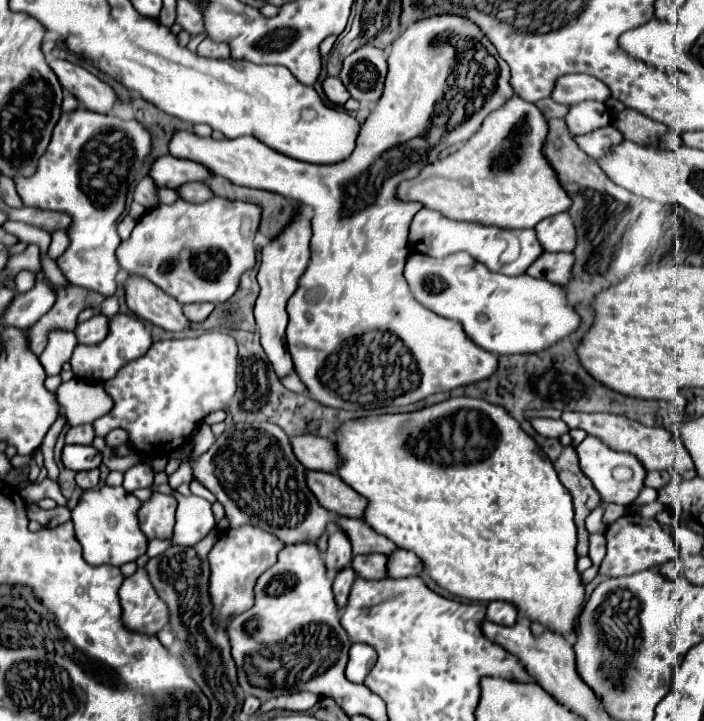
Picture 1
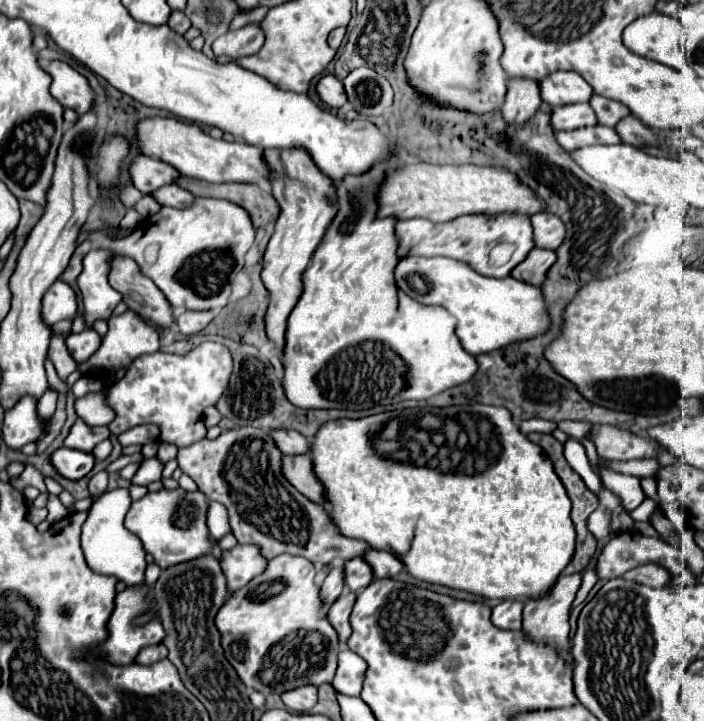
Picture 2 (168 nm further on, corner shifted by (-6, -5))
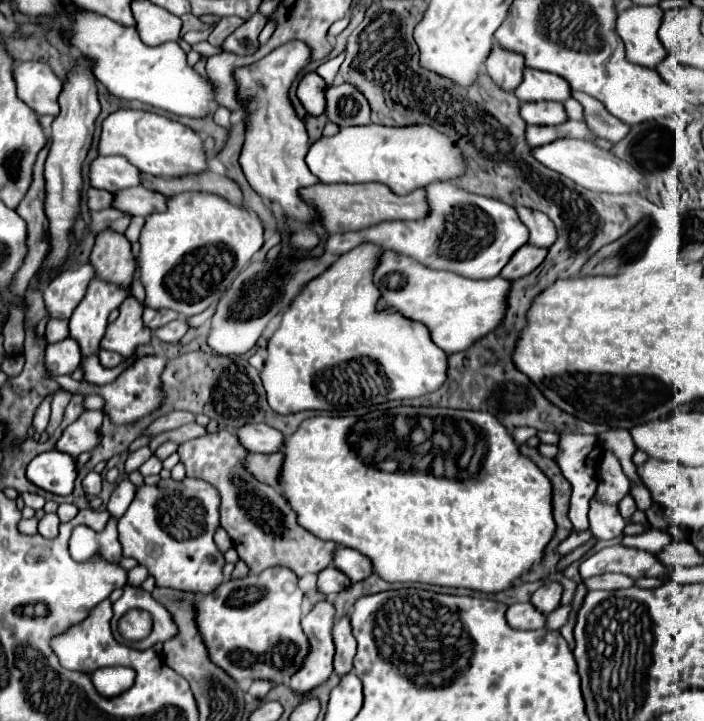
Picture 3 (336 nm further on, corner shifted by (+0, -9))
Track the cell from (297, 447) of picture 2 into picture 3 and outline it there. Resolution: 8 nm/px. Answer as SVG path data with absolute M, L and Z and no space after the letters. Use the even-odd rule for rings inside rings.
M266 424L240 426L240 430L236 430L236 436L240 438L240 444L248 452L264 452L264 454L278 452L284 442L284 436Z

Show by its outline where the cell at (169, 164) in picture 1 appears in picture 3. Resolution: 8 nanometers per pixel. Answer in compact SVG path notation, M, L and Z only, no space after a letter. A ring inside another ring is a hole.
M98 156L90 164L90 186L102 188L108 192L118 192L130 186L140 184L140 172L136 166L124 162L124 158L116 156Z

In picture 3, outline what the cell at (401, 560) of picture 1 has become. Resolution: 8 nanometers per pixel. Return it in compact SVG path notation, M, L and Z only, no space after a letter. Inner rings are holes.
M336 548L334 562L332 562L340 572L344 572L352 582L360 582L372 574L372 564L366 556L352 548Z

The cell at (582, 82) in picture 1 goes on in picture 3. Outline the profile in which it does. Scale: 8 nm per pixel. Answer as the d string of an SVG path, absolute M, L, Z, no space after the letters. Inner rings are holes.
M524 68L524 78L520 86L514 90L514 94L516 98L520 98L520 102L538 102L538 100L562 102L564 98L570 96L570 86L564 78L556 74Z

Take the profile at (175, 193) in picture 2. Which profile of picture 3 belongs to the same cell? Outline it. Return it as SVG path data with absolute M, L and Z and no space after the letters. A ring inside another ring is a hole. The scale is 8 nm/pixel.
M134 186L128 190L120 190L114 194L112 208L130 216L148 216L154 212L162 212L166 206L166 196L156 194L144 186Z

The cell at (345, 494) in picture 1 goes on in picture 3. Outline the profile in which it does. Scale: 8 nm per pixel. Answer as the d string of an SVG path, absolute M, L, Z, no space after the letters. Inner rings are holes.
M272 452L272 454L250 454L244 458L244 468L252 472L252 476L272 488L278 490L278 476L280 476L280 464L282 464L284 454L282 452Z

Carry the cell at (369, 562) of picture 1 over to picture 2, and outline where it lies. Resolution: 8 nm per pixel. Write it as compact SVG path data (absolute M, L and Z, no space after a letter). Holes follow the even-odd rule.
M352 558L344 564L344 574L346 574L346 586L352 592L360 592L372 582L372 570L370 564L364 562L364 558Z

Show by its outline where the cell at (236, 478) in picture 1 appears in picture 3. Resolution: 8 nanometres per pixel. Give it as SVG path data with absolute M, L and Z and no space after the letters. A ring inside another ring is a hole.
M222 430L188 440L180 444L178 454L180 462L186 466L186 476L206 480L218 488L222 498L222 528L232 538L240 560L248 564L252 574L260 574L262 570L272 566L288 566L294 574L298 574L298 578L302 578L304 574L320 572L332 564L336 544L320 540L308 530L302 530L296 522L296 512L288 506L286 498L274 488L252 478L252 474L242 466L248 452L242 448L232 432Z

